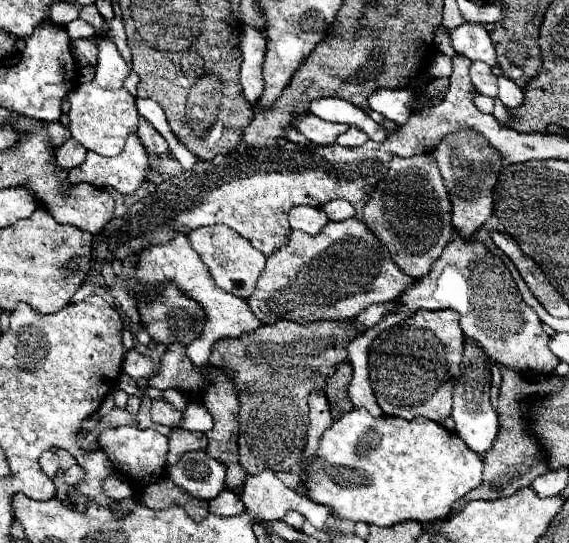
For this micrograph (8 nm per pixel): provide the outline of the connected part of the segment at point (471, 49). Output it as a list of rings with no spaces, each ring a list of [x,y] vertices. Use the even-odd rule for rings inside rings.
[[[463,23],[461,33],[463,33],[463,57],[471,61],[485,61],[487,65],[493,65],[493,67],[497,65],[495,47],[483,25]]]

